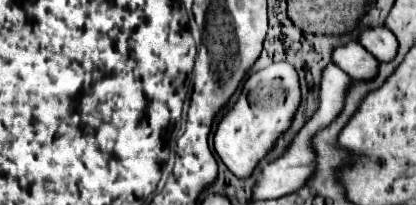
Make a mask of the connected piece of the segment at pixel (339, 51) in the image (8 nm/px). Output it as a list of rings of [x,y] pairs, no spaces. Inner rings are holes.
[[[344,42],[332,48],[332,62],[342,68],[348,76],[368,80],[376,74],[378,70],[378,60],[364,50],[358,42]]]

